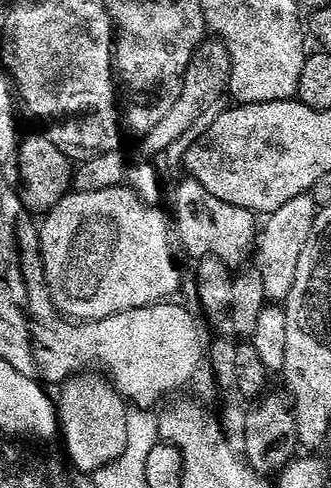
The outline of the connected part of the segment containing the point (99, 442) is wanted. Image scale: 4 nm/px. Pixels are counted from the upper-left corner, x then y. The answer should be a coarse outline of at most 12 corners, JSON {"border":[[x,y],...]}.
{"border":[[102,372],[58,387],[58,433],[94,472],[127,443],[128,403]]}

